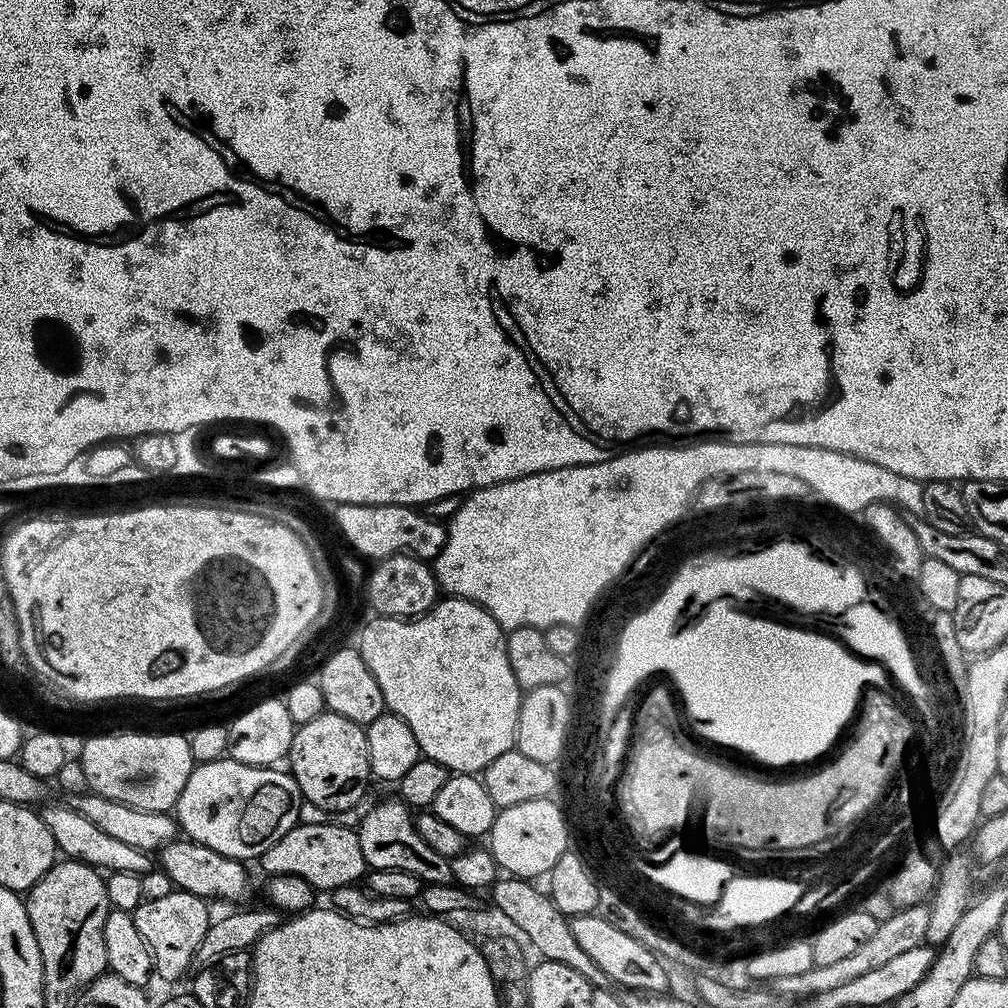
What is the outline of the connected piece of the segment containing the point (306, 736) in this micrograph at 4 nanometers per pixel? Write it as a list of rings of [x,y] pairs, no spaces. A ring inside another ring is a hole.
[[[325,711],[314,722],[299,725],[292,733],[292,745],[286,757],[287,767],[297,780],[304,800],[322,806],[327,812],[357,807],[372,776],[366,734],[359,724]]]

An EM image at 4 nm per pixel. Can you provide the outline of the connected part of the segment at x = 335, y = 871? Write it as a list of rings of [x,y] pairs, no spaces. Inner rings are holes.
[[[296,823],[278,842],[274,842],[258,859],[258,865],[269,877],[297,876],[310,882],[313,890],[331,890],[356,884],[365,875],[366,865],[359,845],[357,829],[323,824],[310,826]]]

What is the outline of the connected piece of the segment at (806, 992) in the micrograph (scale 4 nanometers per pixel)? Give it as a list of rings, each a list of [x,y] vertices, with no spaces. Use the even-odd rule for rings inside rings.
[[[913,903],[911,908],[902,908],[892,915],[881,919],[876,925],[874,934],[866,942],[859,946],[858,950],[851,952],[846,958],[830,965],[816,964],[806,970],[805,973],[782,977],[771,981],[770,988],[774,993],[787,998],[804,996],[811,998],[822,994],[826,990],[834,990],[834,986],[842,986],[842,982],[850,982],[850,978],[858,978],[858,974],[864,974],[866,970],[874,970],[890,958],[903,954],[906,950],[917,947],[923,941],[926,934],[926,922],[928,921],[928,910],[923,903]],[[921,904],[921,905],[920,905]]]

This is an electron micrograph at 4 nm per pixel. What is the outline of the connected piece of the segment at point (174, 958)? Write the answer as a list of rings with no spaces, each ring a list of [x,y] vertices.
[[[173,890],[164,898],[141,901],[132,911],[134,926],[138,926],[138,934],[142,934],[152,951],[152,967],[157,977],[176,980],[184,971],[187,973],[191,969],[194,950],[198,950],[202,938],[206,938],[210,923],[208,908],[204,904],[207,904],[205,897]]]

